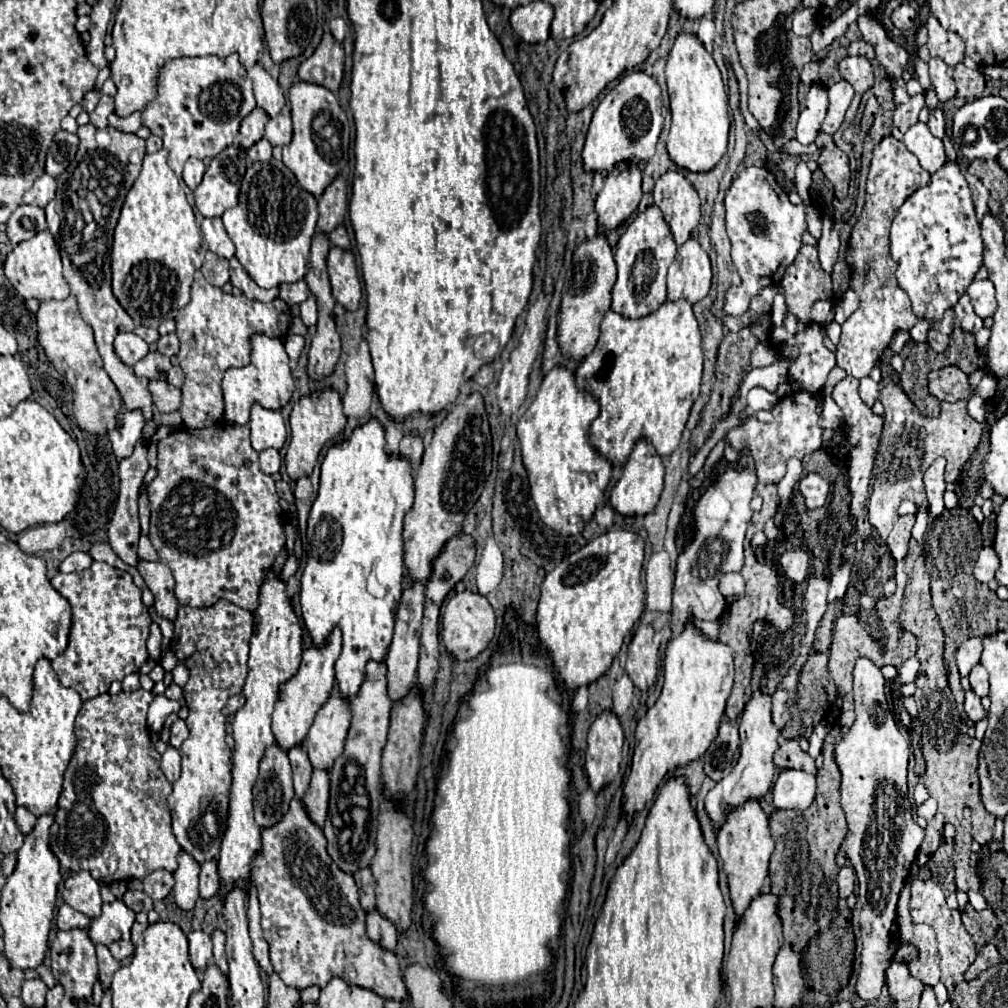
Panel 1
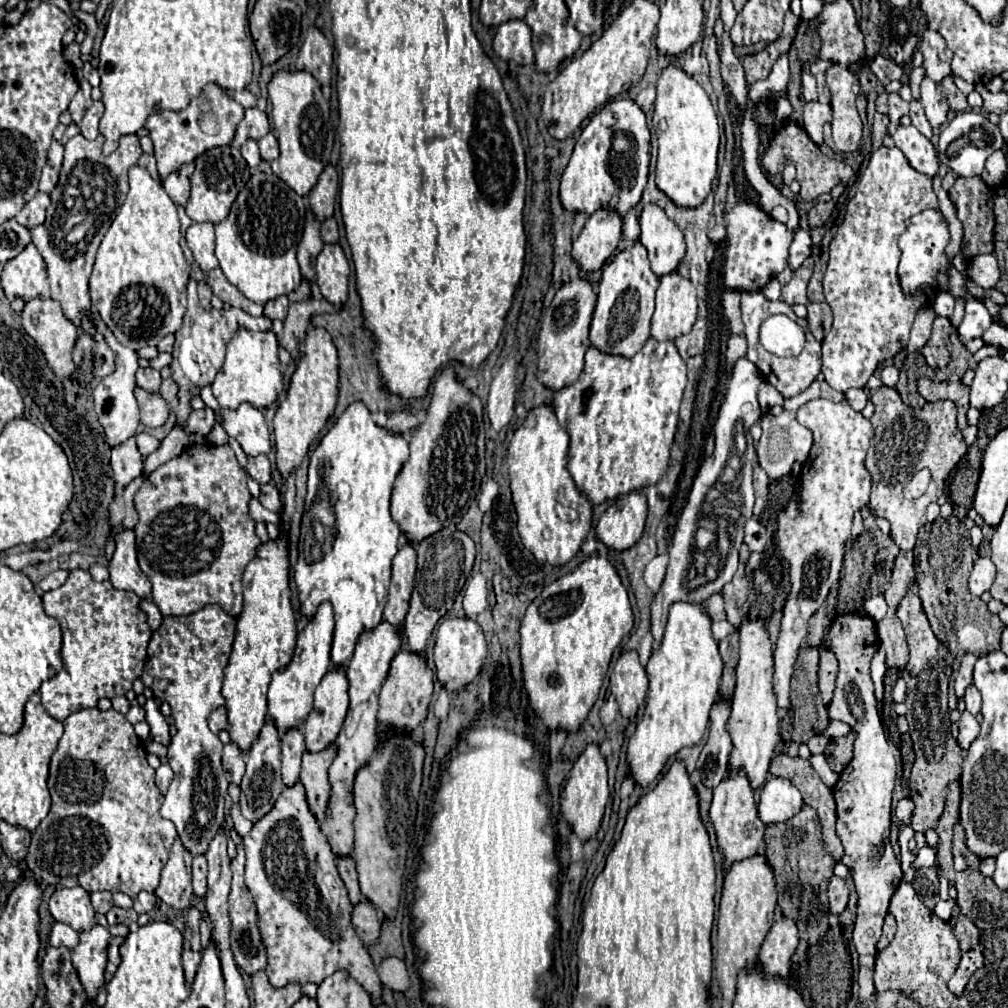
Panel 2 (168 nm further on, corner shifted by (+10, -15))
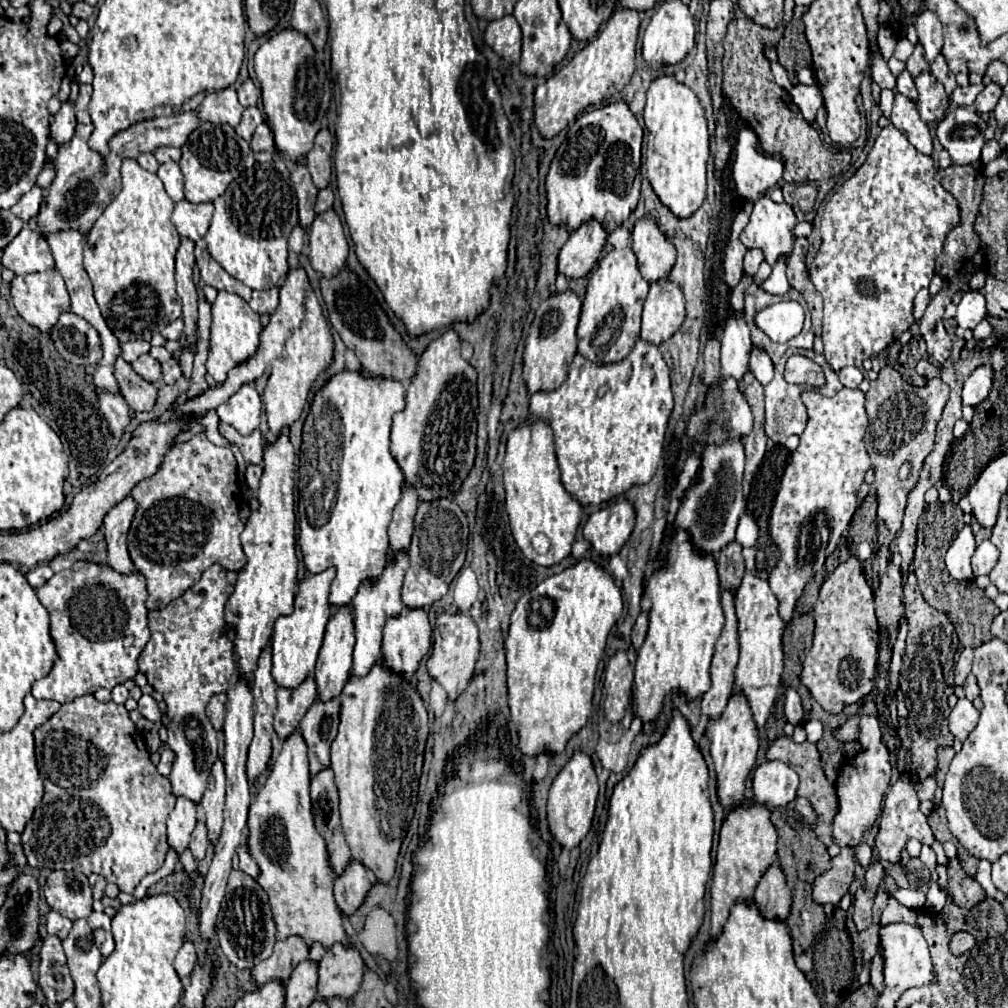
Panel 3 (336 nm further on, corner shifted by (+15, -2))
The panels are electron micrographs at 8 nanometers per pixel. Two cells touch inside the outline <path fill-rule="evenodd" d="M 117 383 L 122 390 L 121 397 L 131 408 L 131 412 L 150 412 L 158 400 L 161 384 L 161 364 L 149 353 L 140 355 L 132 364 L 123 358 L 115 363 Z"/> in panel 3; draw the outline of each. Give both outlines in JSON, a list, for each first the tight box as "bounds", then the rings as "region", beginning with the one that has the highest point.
[{"bounds":[131,353,162,385],"region":[[[149,353],[140,355],[138,359],[132,362],[131,366],[132,369],[142,377],[142,379],[145,379],[145,381],[149,381],[150,383],[155,383],[157,385],[162,383],[161,364]]]},{"bounds":[115,358,158,412],"region":[[[123,358],[117,359],[115,363],[115,374],[117,383],[122,390],[121,397],[131,408],[131,412],[150,412],[158,400],[158,388],[155,383],[142,379],[131,364]]]}]

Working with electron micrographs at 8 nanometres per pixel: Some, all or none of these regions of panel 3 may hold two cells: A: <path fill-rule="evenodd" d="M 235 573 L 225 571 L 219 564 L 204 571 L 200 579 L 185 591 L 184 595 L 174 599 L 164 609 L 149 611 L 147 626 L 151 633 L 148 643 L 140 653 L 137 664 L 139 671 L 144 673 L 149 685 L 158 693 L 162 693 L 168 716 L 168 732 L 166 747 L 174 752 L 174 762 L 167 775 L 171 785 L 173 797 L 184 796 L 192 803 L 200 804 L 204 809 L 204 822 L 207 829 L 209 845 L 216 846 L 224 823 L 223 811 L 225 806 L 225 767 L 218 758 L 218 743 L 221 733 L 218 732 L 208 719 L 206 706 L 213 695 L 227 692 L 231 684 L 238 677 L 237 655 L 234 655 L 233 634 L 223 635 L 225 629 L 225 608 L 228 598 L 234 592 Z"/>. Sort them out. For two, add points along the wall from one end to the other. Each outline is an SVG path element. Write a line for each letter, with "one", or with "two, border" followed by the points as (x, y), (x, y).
A: two, border (218, 760), (211, 767), (205, 790), (199, 803)

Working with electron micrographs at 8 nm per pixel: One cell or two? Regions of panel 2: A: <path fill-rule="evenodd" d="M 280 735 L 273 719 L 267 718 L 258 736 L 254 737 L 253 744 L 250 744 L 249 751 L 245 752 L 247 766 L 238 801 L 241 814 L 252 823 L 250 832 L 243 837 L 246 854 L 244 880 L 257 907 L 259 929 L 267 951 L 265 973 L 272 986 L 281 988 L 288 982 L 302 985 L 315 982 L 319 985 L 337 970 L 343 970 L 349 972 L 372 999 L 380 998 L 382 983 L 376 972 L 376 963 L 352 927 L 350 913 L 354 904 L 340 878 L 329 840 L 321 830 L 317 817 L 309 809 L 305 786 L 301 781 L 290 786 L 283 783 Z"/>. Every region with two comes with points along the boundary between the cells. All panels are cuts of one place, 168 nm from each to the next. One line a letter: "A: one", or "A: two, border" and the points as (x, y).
A: two, border (283, 784), (269, 810), (252, 823)

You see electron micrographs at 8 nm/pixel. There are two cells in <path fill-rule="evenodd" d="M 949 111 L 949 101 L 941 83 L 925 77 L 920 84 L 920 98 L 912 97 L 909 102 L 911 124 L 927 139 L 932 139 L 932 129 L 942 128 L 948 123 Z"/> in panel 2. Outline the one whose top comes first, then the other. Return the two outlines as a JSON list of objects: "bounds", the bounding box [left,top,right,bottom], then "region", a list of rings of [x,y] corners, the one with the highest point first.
[{"bounds":[918,77,950,129],"region":[[[925,77],[920,84],[920,98],[918,100],[923,105],[925,116],[932,129],[942,128],[948,123],[950,105],[941,83]]]},{"bounds":[909,97,934,139],"region":[[[912,97],[911,102],[909,102],[909,118],[911,118],[911,124],[914,128],[917,128],[923,136],[927,139],[932,139],[934,133],[932,131],[932,126],[930,126],[921,101]]]}]

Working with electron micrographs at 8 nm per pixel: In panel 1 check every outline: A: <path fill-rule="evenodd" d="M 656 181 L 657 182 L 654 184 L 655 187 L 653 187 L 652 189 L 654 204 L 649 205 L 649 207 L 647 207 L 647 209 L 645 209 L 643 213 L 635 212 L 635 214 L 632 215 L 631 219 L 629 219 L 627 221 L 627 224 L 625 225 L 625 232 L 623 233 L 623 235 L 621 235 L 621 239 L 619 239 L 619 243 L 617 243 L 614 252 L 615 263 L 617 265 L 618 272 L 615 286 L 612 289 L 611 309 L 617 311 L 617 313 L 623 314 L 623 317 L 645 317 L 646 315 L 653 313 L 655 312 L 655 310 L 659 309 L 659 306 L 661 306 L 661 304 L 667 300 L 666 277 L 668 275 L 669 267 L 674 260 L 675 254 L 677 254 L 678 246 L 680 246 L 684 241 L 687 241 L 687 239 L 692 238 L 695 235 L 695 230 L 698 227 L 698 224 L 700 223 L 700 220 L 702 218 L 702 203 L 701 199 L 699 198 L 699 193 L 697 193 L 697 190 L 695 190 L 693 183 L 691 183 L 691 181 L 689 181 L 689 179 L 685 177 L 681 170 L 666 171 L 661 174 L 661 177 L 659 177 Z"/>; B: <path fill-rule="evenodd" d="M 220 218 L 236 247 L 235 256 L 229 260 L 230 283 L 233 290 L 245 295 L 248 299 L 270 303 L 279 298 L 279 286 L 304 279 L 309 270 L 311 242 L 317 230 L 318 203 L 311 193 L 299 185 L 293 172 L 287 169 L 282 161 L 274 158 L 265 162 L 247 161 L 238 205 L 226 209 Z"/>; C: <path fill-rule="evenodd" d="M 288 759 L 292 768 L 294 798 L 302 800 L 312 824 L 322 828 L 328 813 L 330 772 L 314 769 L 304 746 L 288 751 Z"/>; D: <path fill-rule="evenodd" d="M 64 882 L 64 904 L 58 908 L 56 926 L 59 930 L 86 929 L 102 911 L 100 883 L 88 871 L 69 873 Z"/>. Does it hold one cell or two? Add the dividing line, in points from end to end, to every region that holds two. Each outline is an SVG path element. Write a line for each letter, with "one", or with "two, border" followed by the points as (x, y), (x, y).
A: two, border (653, 204), (662, 212), (669, 225), (672, 237), (678, 245)
B: two, border (235, 256), (241, 266), (260, 286), (263, 288), (275, 286), (277, 288)
C: two, border (314, 769), (308, 785), (302, 800)
D: two, border (64, 904), (72, 906), (92, 919)

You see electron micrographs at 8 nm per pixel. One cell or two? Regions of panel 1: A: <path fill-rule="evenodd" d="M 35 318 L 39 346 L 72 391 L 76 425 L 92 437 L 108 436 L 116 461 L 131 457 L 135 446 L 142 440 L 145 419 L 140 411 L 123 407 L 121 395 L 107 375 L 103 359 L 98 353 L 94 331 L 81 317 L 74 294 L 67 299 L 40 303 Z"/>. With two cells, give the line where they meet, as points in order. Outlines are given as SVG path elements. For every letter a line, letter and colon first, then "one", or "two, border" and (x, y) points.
A: two, border (123, 407), (117, 415), (120, 423), (107, 435)

